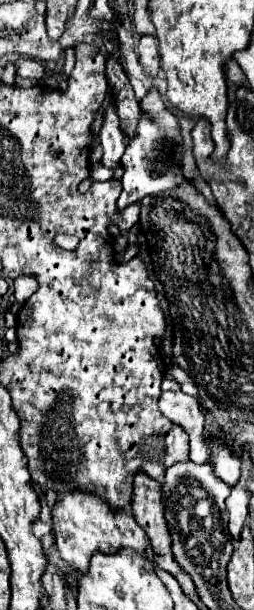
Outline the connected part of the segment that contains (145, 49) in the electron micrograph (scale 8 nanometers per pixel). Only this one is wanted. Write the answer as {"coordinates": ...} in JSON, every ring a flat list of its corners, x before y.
{"coordinates":[[149,35,141,37,137,45,137,55,139,55,139,63,143,65,145,73,155,77,159,73,159,51,157,51,155,39]]}

